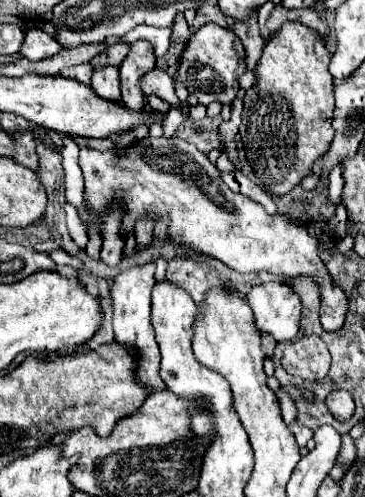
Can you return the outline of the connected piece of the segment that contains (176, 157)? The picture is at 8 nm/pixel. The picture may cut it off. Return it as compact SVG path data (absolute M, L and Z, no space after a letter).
M143 137L141 141L129 145L123 153L117 153L115 149L109 149L105 153L93 151L93 149L81 149L79 165L83 169L85 177L85 205L77 207L79 219L83 221L85 229L97 227L101 233L101 215L109 211L113 203L121 203L123 219L121 219L121 237L127 239L127 233L135 227L139 219L153 219L155 223L161 219L169 219L167 223L167 237L175 243L185 245L187 249L197 251L199 255L207 255L213 259L219 259L227 267L239 271L239 273L259 273L269 271L273 275L279 275L287 281L293 281L297 277L309 277L319 285L321 293L321 325L325 331L337 331L345 323L347 315L347 295L337 287L325 267L325 263L319 257L317 251L317 239L307 233L307 227L297 227L293 219L285 219L285 215L269 215L265 209L255 203L253 199L233 193L223 179L219 177L217 167L207 159L205 153L201 153L193 143L179 139L179 137Z

